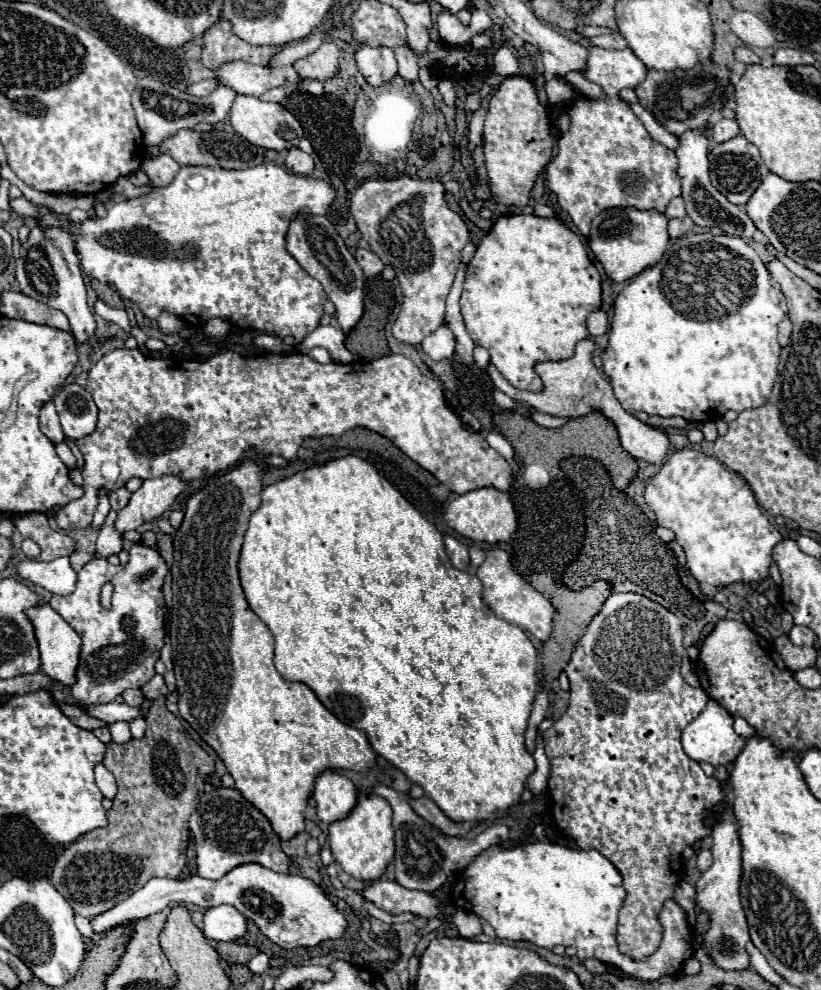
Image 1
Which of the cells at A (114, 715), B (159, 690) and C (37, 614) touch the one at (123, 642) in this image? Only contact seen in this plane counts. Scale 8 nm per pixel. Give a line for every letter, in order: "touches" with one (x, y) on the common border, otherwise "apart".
A: touches (99, 703)
B: touches (147, 680)
C: touches (76, 632)

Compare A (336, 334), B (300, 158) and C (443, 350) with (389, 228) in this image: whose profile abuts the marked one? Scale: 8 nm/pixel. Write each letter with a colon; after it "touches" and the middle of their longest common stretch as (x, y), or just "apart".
A: apart
B: apart
C: touches (431, 334)

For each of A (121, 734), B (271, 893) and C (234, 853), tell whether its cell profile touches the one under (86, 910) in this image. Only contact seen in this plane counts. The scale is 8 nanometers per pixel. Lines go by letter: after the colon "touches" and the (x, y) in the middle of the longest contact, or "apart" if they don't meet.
A: touches (123, 742)
B: touches (132, 893)
C: touches (192, 813)

